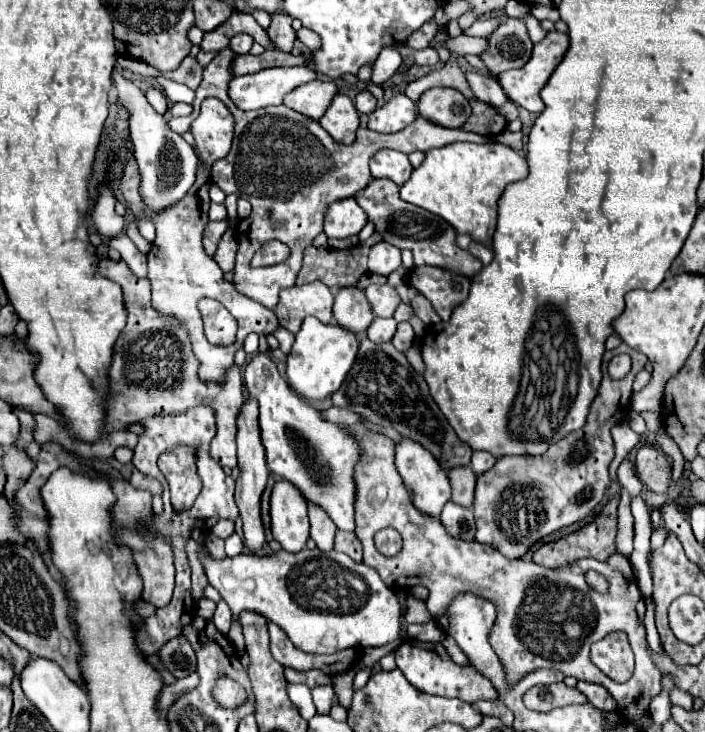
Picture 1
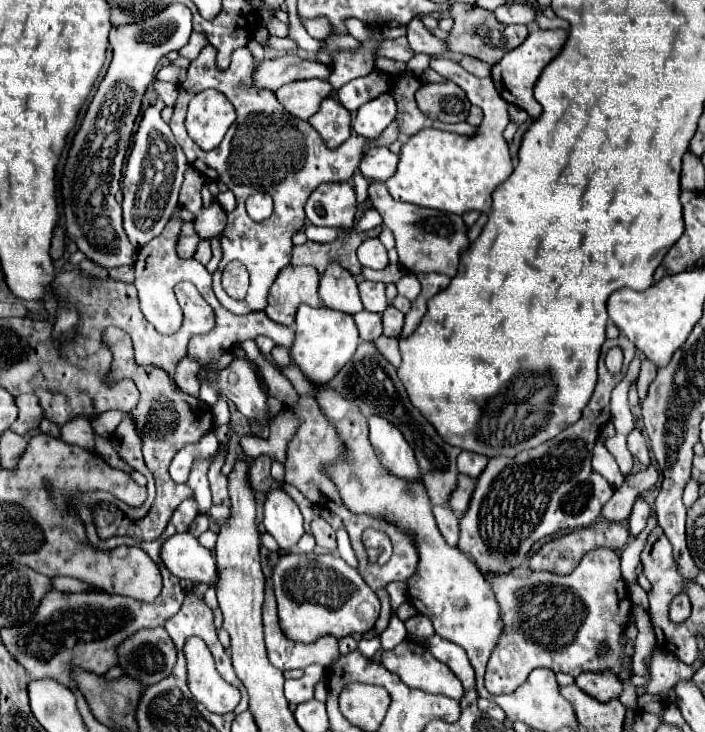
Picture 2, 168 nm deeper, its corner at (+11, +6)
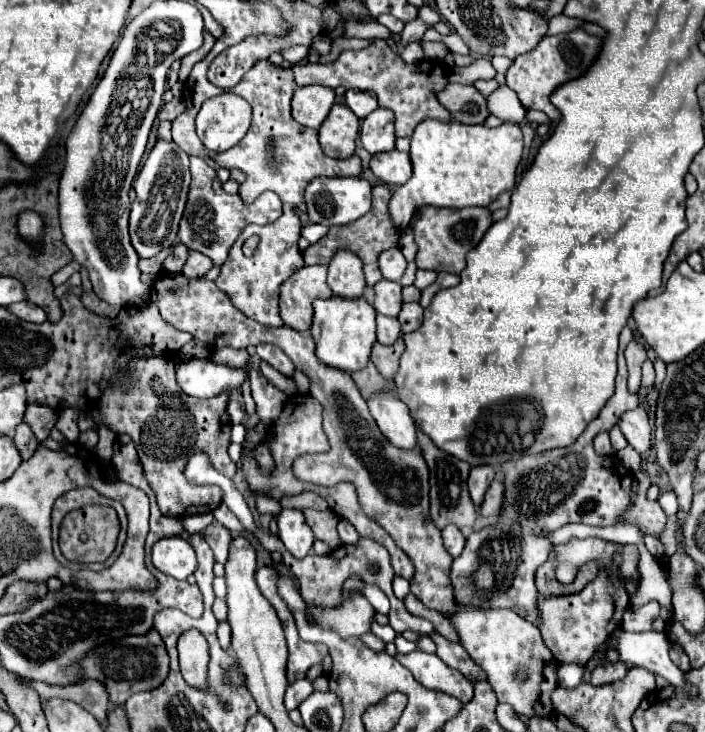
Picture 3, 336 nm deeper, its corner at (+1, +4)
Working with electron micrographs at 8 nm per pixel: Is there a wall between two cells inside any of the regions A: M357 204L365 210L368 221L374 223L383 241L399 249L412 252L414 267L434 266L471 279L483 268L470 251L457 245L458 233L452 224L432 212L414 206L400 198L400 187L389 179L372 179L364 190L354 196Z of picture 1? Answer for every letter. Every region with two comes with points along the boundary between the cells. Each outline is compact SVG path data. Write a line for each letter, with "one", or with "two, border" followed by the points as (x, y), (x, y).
A: one

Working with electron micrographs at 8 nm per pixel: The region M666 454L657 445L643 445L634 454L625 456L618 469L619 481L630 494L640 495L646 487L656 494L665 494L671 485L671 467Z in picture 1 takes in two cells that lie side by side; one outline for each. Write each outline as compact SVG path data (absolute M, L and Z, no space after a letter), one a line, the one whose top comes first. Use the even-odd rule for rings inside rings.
M643 445L633 454L635 469L644 487L665 494L671 485L671 467L666 454L657 445Z
M630 454L625 456L618 469L619 481L627 489L630 497L640 495L644 487L641 480L639 480L634 464L633 454Z

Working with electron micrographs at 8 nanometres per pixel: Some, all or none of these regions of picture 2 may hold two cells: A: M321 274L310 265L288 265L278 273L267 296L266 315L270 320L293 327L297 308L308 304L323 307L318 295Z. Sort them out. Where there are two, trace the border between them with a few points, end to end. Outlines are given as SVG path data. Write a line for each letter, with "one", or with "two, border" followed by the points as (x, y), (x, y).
A: one

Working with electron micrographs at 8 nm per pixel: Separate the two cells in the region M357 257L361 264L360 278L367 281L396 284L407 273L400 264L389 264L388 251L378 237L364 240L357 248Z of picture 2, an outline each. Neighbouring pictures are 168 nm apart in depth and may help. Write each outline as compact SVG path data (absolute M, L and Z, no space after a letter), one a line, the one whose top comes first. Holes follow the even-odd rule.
M378 237L364 240L357 248L357 257L362 267L374 270L383 270L389 264L388 251Z
M388 264L386 268L383 268L383 270L374 270L372 268L368 267L362 267L361 266L361 277L362 279L365 279L367 281L372 282L384 282L387 284L396 284L402 276L404 276L405 273L407 273L406 269L402 267L400 264Z

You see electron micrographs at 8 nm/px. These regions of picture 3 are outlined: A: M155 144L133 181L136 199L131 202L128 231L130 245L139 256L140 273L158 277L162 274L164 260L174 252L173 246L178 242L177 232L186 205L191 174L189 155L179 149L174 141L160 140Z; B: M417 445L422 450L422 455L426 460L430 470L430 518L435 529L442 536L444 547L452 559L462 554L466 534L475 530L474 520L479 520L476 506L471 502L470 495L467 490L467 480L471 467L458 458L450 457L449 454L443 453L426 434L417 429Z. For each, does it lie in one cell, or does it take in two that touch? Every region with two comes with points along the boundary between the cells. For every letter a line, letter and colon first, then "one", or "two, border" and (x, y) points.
A: two, border (173, 245), (160, 249), (151, 257), (141, 257), (139, 259)
B: two, border (439, 531), (446, 525), (452, 524), (464, 533)

